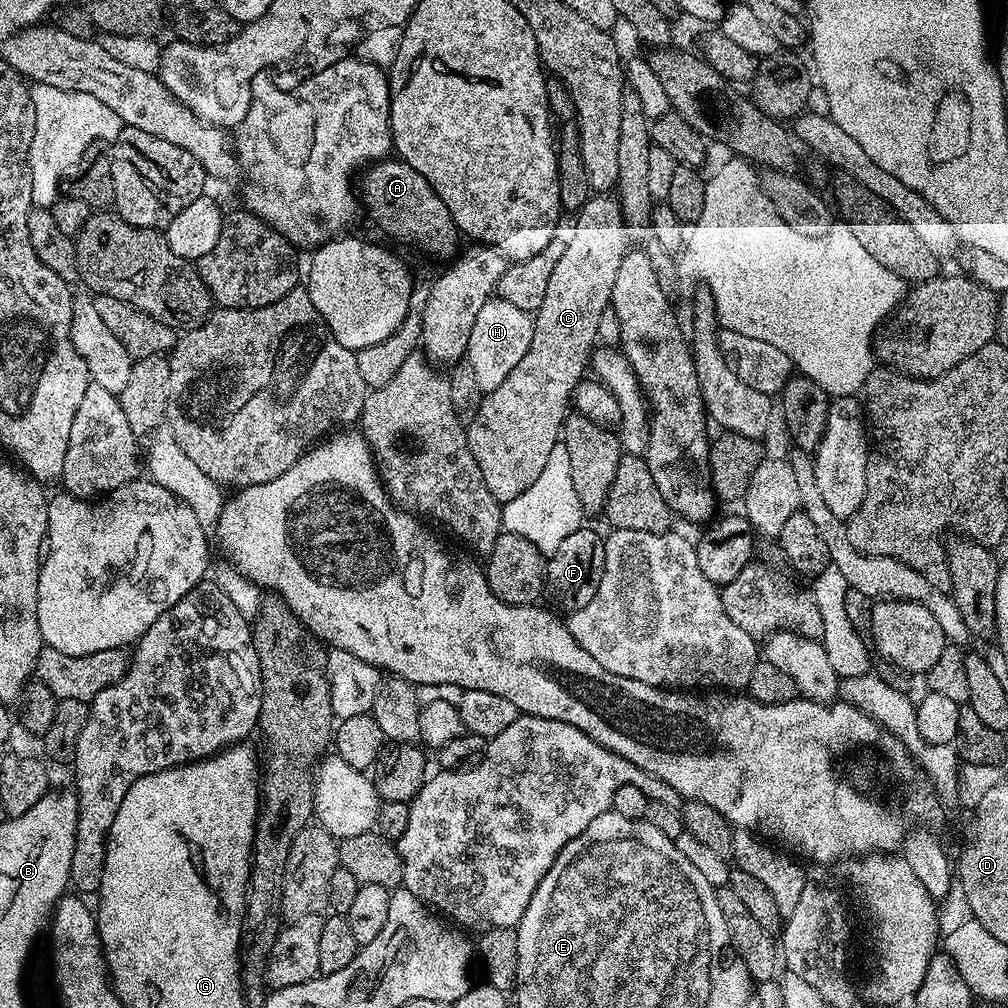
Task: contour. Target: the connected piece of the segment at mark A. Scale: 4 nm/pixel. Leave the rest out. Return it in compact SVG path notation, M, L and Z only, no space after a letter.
M385 158L369 165L361 178L358 196L362 201L363 211L364 208L368 211L369 218L386 235L393 236L428 256L437 256L443 262L451 261L457 255L462 233L456 227L450 210L446 210L442 198L436 196L436 191L418 170L402 159Z

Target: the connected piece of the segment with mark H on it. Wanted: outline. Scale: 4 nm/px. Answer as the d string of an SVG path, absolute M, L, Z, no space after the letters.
M493 298L478 310L478 318L474 321L474 330L470 330L467 361L470 370L474 370L474 378L478 382L481 393L493 392L496 387L518 366L522 354L530 350L532 337L532 316L527 312L518 310L511 302Z

